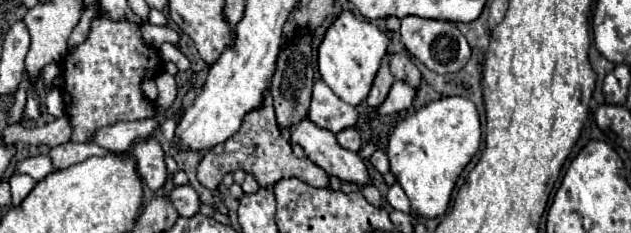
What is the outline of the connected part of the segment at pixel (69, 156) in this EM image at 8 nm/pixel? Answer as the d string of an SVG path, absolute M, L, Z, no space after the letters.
M69 141L69 143L63 143L63 145L53 147L49 151L49 157L51 157L55 169L65 169L65 167L69 167L73 163L85 161L91 155L101 157L105 153L109 153L109 151L103 151L95 143L73 143L73 141Z

